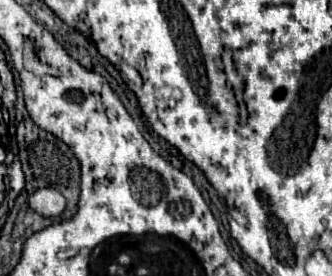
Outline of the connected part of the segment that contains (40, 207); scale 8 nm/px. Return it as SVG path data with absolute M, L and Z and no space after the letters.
M36 190L30 200L30 208L42 216L60 216L66 210L66 198L58 190Z

